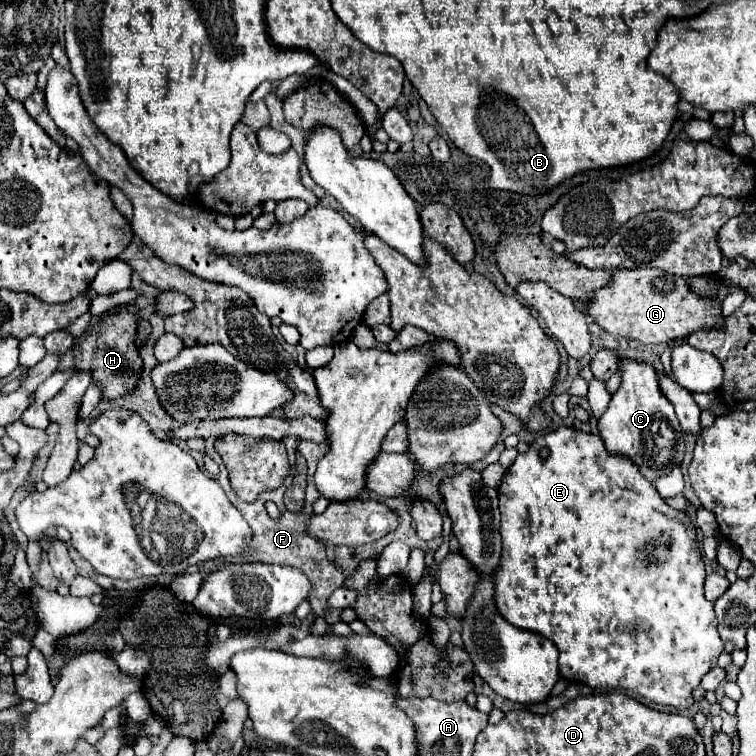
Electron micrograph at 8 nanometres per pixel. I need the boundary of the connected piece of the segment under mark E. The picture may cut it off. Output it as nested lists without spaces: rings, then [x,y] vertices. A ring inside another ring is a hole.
[[[558,427],[556,431],[538,437],[532,445],[530,451],[520,453],[516,461],[508,467],[500,487],[500,535],[502,535],[502,557],[500,557],[500,567],[496,569],[494,583],[496,583],[496,609],[508,623],[514,627],[544,635],[550,639],[558,651],[560,651],[560,675],[572,683],[586,683],[594,689],[602,691],[628,691],[628,693],[638,693],[644,699],[650,699],[654,703],[662,705],[674,705],[674,707],[690,707],[694,703],[692,699],[692,689],[700,685],[700,679],[716,665],[718,655],[724,651],[722,639],[716,629],[716,615],[714,615],[714,605],[704,599],[704,563],[700,555],[700,545],[696,539],[696,529],[690,523],[688,515],[682,511],[672,509],[654,489],[652,483],[648,483],[636,465],[628,461],[628,457],[622,455],[610,455],[604,449],[604,441],[600,435],[584,433],[574,427]],[[540,449],[548,449],[548,457],[540,457]]]

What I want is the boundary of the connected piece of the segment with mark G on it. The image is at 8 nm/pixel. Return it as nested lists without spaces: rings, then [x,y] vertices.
[[[616,269],[612,271],[612,281],[600,287],[588,303],[584,303],[584,313],[594,319],[610,335],[620,335],[636,339],[644,345],[668,343],[676,337],[690,335],[704,327],[722,325],[722,307],[718,301],[700,299],[688,289],[684,277],[668,275],[660,269]]]

